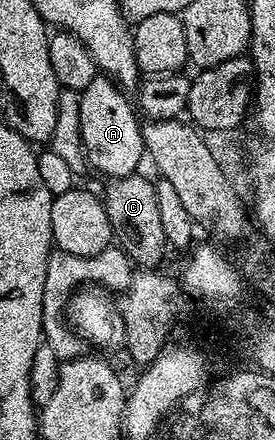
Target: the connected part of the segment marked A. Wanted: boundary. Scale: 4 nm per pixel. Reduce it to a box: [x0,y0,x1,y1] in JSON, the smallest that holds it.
[79,74,144,178]

